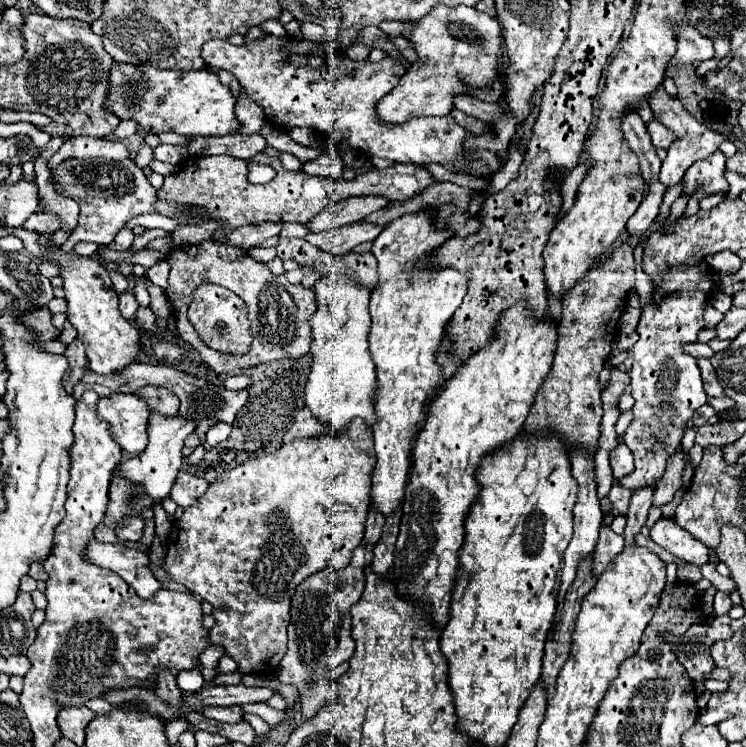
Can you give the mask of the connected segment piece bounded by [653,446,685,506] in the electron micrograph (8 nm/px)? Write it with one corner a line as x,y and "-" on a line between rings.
679,446
677,452
671,454
671,458
667,460
665,474
657,482
653,506
663,506
673,500
673,494
681,488
683,470
685,470
685,452
683,452
683,446

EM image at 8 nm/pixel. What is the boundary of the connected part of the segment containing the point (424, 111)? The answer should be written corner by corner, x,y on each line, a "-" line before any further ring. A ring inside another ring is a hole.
445,4
433,6
433,10
415,22
415,28
407,34
407,38
415,52
417,60
411,64
409,72
401,78
399,86
391,90
379,104
377,104
377,120
383,124
403,124
417,116
447,116
453,108
453,94
467,94
469,88
477,90
489,90
499,80
499,56
501,52
501,26
495,18
491,18
485,12
477,12
469,6
457,6
449,8

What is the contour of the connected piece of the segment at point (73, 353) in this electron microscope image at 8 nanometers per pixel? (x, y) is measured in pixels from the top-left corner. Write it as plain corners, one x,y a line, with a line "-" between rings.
78,337
68,346
64,356
69,360
69,368
63,377
63,385
65,390
72,394
73,388
78,384
85,372
87,357
85,354
85,346

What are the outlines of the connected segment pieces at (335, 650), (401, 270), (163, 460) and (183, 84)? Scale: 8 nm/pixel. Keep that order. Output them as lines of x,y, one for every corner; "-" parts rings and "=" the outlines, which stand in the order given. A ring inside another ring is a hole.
361,542
351,556
349,566
341,570
323,568
303,580
293,598
291,598
291,620
287,626
289,634
289,650
283,656
277,678
285,680
287,684
295,684
301,694
303,704
303,720
311,718
323,704
327,704
333,696
333,680
329,676
331,664
341,664
349,660
355,652
355,642
351,638
351,606
359,602
363,588
365,588
365,574
363,568
371,562
375,544
=
433,208
421,210
415,214
405,214
391,224
385,226
385,230
379,234
379,238
373,242
373,256
377,258
377,284
371,292
369,302
369,314
371,314
371,332
369,332
369,352
375,364
377,372
377,390
373,396
375,402
375,414
377,422
373,424
373,436
375,436
375,454
377,454
377,466
373,470
373,486
375,492
371,492
373,504
385,514
391,516
393,510
399,506
405,494
407,486
407,474
411,466
411,436
417,432
417,426
425,420
425,398
433,388
441,388
439,382
439,366
435,366
435,350
441,342
443,326
449,322
453,312
461,306
463,296
467,294
467,278
451,268
437,268
431,272
427,270
431,264
427,262
429,254
439,248
445,240
453,236
453,230
445,230
437,226
437,212
=
151,412
149,414
149,428
147,428
147,436
149,436
147,448
141,454
121,462
119,474
129,478
131,482
141,482
143,488
147,490
147,494
151,494
155,500
167,498
171,492
171,486
177,478
177,472
183,464
183,456
181,456
183,440
193,432
195,432
195,422
185,420
179,414
177,416
161,416
157,412
=
113,62
109,72
109,90
103,108
119,120
135,120
151,134
177,132
185,136
225,136
239,130
235,118
235,98
209,68
201,70
163,70
155,66
135,66

